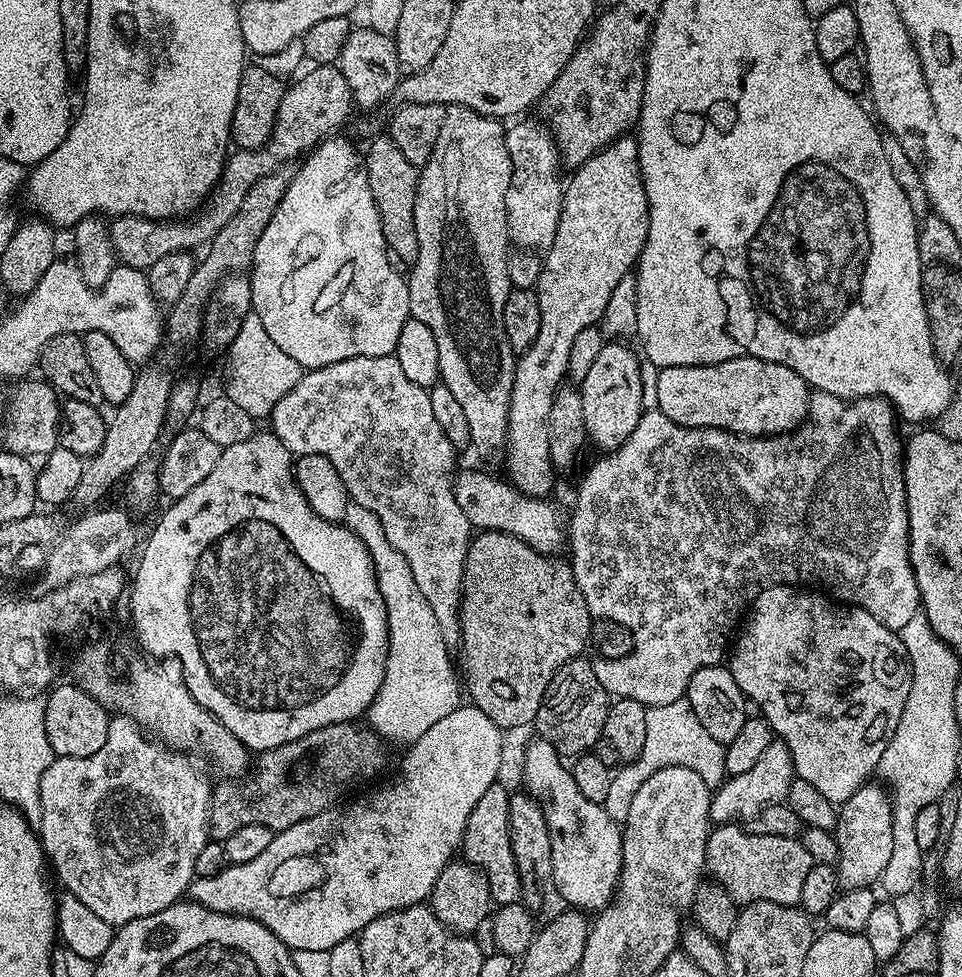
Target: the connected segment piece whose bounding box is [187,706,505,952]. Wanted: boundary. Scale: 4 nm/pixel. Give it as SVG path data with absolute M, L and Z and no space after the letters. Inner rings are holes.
M461 706L454 709L450 714L446 714L446 718L434 722L434 726L430 726L430 730L426 730L426 734L422 734L422 738L407 745L405 752L408 753L405 754L404 761L400 764L400 773L397 774L393 784L384 784L381 788L376 788L373 792L358 797L353 804L346 805L344 809L340 809L340 806L333 806L327 812L318 814L314 818L306 818L286 830L275 833L270 846L266 846L266 850L262 850L262 854L258 854L258 858L253 858L250 862L228 864L213 876L196 876L187 890L191 903L201 904L222 914L245 916L251 920L262 922L262 926L266 926L266 930L273 932L293 952L300 950L329 952L334 946L338 946L338 942L353 939L363 928L370 926L370 922L374 922L374 918L387 912L409 908L415 904L424 904L431 897L434 882L438 882L438 874L442 874L444 867L453 859L452 851L455 848L457 851L463 845L466 822L470 818L470 814L474 814L474 806L478 802L478 798L482 798L482 794L486 794L486 790L490 790L490 786L497 783L499 776L496 775L499 774L500 763L504 760L504 736L505 733L500 727L494 722L490 722L490 718L486 718L486 714L482 714L482 710L478 710L475 706Z

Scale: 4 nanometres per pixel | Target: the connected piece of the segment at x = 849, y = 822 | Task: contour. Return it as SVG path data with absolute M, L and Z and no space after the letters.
M869 782L861 786L838 808L834 829L838 859L834 867L840 876L840 887L844 890L872 888L886 870L890 863L890 854L893 853L892 798L879 783L875 783Z

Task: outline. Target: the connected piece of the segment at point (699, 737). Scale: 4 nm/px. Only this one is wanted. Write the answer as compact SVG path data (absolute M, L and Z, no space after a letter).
M677 698L651 705L646 714L646 746L642 746L642 754L639 758L625 763L621 767L624 769L613 775L604 808L612 808L610 818L623 822L638 786L642 786L642 782L646 782L650 774L666 766L686 766L694 770L694 774L698 774L698 778L702 778L702 782L706 782L709 788L715 790L726 779L724 749L725 745L719 744L717 740L710 738L710 734L706 734L706 726L698 722L687 699Z

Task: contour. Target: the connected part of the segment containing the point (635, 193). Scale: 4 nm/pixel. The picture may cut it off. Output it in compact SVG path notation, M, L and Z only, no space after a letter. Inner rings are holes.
M625 134L603 148L597 156L575 169L571 176L572 181L569 179L564 189L558 230L550 250L544 255L544 269L534 289L538 310L542 314L538 338L534 338L527 352L519 353L510 394L506 476L527 496L547 497L552 488L554 469L550 458L550 405L554 403L556 389L565 383L574 338L578 338L584 328L599 325L606 302L610 302L610 294L614 294L614 286L618 286L618 282L622 282L622 278L629 275L639 261L648 233L648 199L640 173L638 146L631 135Z

